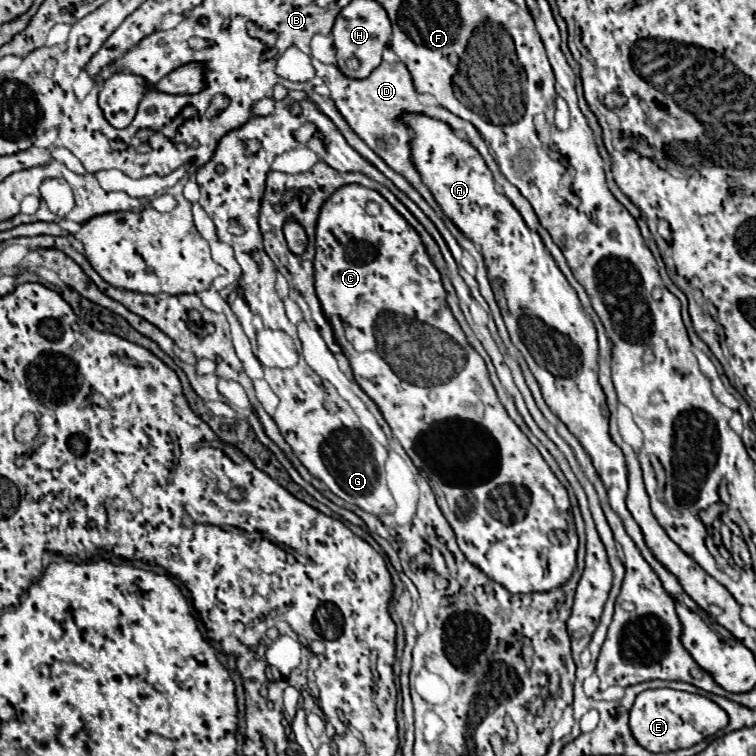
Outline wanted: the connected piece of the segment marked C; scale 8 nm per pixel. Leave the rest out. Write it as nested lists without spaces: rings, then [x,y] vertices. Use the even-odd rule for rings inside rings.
[[[362,185],[340,187],[324,201],[318,215],[314,279],[324,315],[328,319],[336,315],[342,319],[342,349],[350,359],[356,383],[378,405],[394,437],[428,479],[436,503],[454,529],[464,557],[514,595],[544,593],[564,585],[576,569],[578,549],[568,493],[550,471],[540,451],[528,441],[498,401],[486,363],[468,343],[454,319],[446,303],[440,273],[432,265],[414,227],[380,193]],[[422,351],[430,355],[422,357]]]

